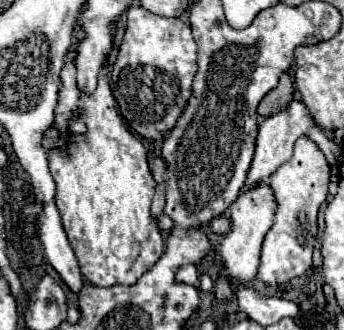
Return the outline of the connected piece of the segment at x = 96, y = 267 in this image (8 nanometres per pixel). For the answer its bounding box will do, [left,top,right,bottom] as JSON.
[48,26,164,286]

